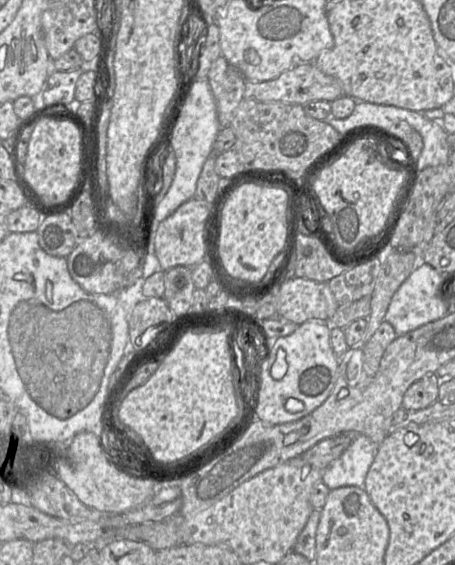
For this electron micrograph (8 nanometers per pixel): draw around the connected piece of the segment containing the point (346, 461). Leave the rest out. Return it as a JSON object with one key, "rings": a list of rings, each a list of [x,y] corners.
{"rings":[[[365,435],[352,436],[349,447],[323,471],[322,482],[330,490],[350,486],[365,489],[365,480],[378,444]]]}

